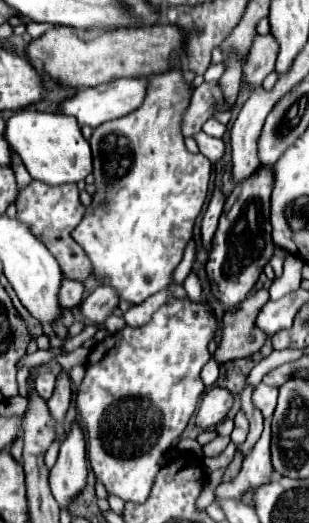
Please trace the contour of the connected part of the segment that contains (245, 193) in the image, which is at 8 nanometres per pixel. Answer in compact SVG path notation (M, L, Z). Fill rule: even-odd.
M260 165L246 181L242 181L230 193L220 225L212 239L210 259L206 265L210 281L218 287L220 301L226 307L234 307L246 299L248 291L258 281L264 265L274 255L274 243L270 235L270 193L274 187L274 169Z

